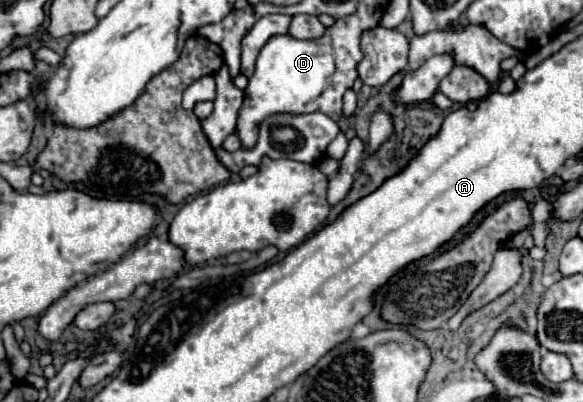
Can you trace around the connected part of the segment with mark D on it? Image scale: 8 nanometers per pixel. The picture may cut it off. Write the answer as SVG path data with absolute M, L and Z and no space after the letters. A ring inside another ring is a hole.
M328 29L318 39L294 39L290 35L274 35L262 47L256 59L256 71L248 79L244 91L244 103L238 115L236 131L240 135L242 147L254 145L258 139L258 121L266 119L270 113L312 113L322 111L324 115L338 121L342 117L342 107L324 105L324 89L332 85L332 73L336 71L334 47ZM314 99L314 101L312 101ZM308 103L308 105L306 105Z

